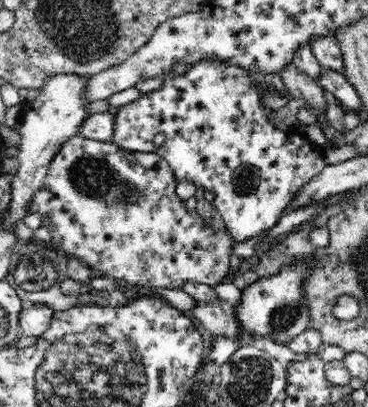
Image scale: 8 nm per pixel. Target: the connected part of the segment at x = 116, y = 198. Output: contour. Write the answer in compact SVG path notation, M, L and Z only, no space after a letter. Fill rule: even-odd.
M74 136L73 139L62 144L61 150L54 156L53 162L50 163L49 174L46 175L42 188L38 189L33 197L33 209L42 216L42 224L50 231L52 235L52 248L60 249L66 253L66 256L73 255L75 259L79 259L86 267L92 268L96 272L96 277L105 279L113 279L116 282L126 282L132 286L142 286L146 290L156 288L170 288L170 290L182 290L185 283L198 283L216 286L224 281L224 276L232 270L230 265L230 254L232 254L232 246L236 242L233 234L229 230L214 230L213 226L205 220L205 217L199 216L196 212L188 212L186 204L176 196L176 186L178 179L174 176L173 168L170 163L162 156L155 152L134 152L129 149L122 148L121 145L112 142L102 142L82 136Z

